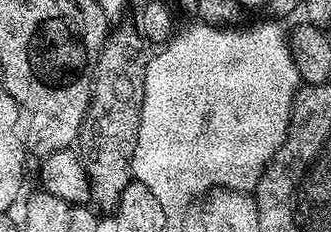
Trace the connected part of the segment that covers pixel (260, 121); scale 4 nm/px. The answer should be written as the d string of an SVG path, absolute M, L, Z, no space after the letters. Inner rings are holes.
M194 21L186 31L178 30L157 56L150 58L145 64L145 88L143 89L143 109L139 121L137 144L133 149L132 178L138 183L147 185L151 193L161 202L162 207L172 211L181 211L196 195L204 196L214 189L228 189L249 193L256 188L265 172L267 164L273 160L275 153L283 145L285 134L289 131L289 120L293 117L293 101L302 86L303 80L297 60L293 58L287 31L280 27L280 22L257 23L254 27L241 27L236 31L233 25L214 25L209 22Z

